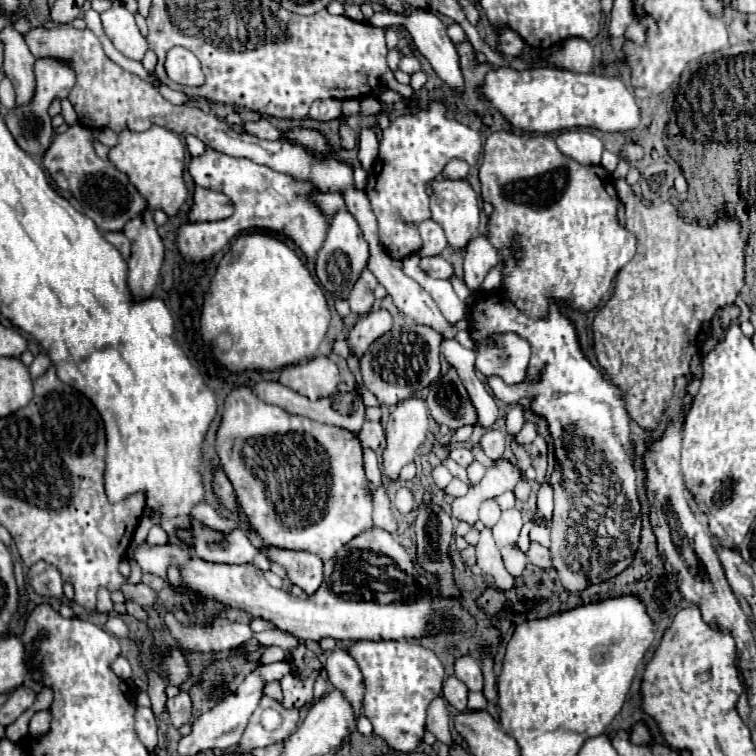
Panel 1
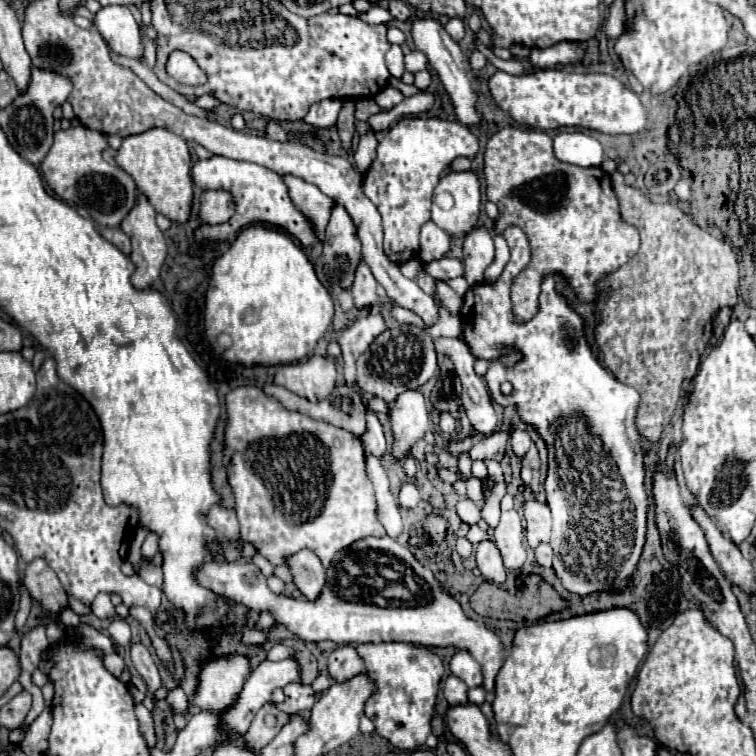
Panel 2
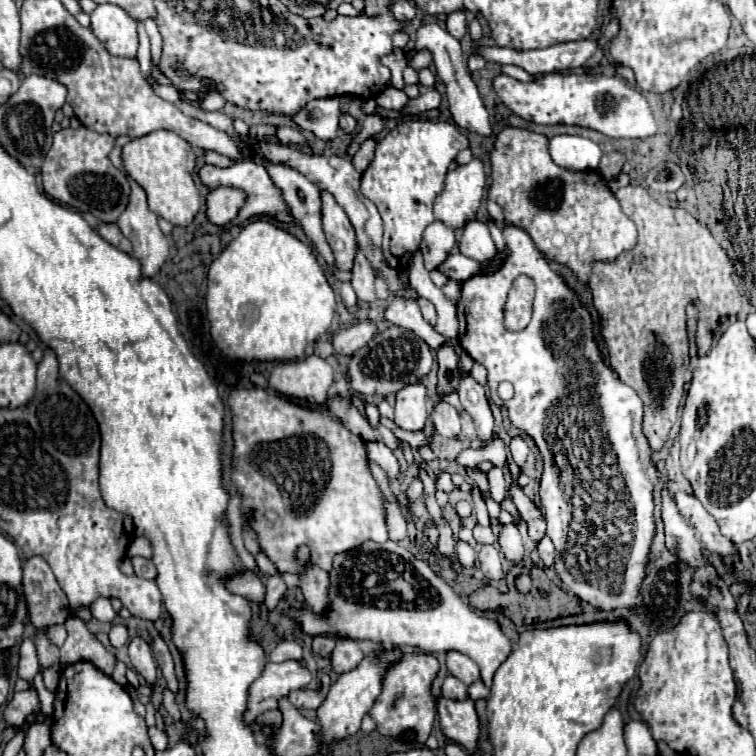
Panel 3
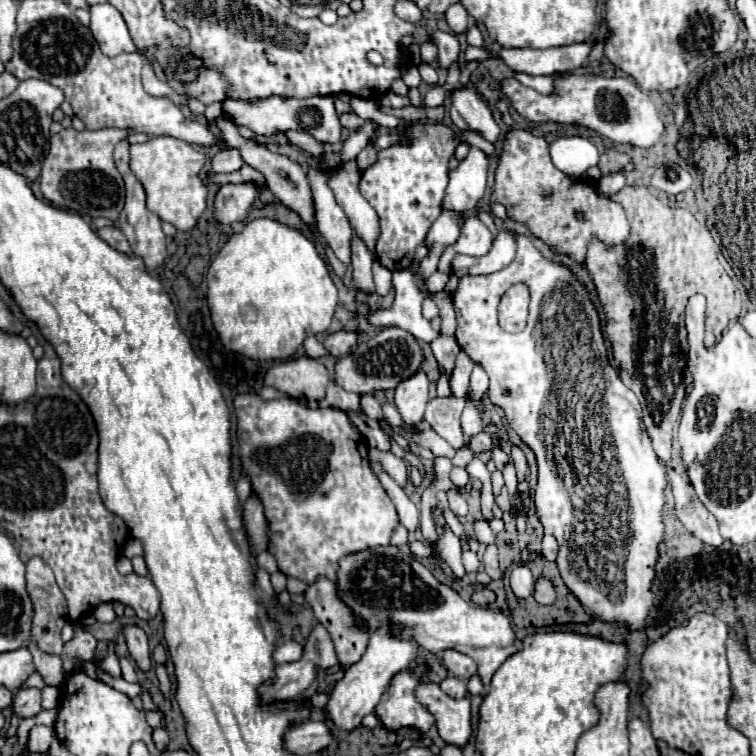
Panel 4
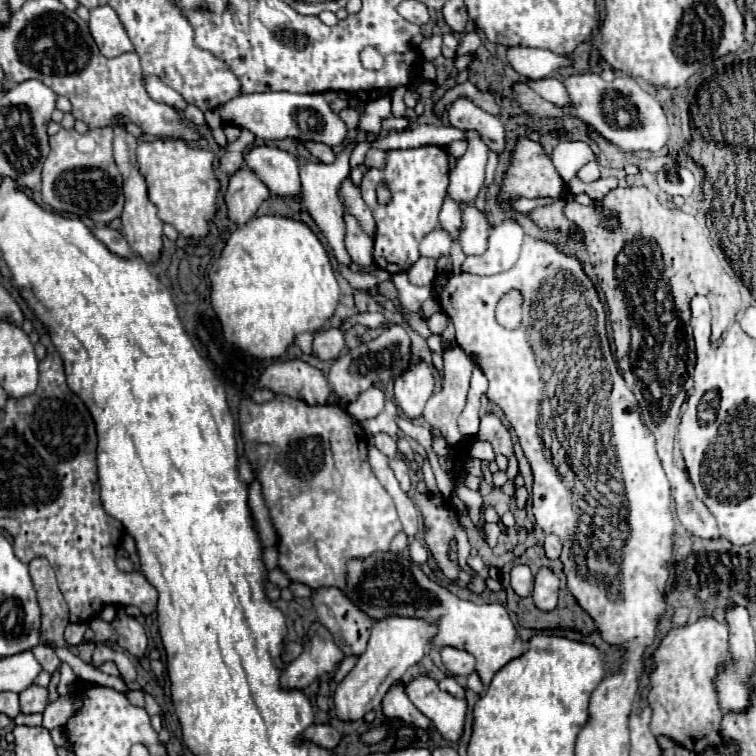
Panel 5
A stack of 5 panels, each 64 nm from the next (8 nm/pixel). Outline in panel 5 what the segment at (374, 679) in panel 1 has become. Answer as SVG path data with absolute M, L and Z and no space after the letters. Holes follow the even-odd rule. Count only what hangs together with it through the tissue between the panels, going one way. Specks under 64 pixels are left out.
M398 682L394 684L384 700L382 700L382 712L386 716L386 720L402 720L402 722L408 722L408 724L414 724L414 726L430 726L432 722L410 702L408 694L404 692L404 684Z

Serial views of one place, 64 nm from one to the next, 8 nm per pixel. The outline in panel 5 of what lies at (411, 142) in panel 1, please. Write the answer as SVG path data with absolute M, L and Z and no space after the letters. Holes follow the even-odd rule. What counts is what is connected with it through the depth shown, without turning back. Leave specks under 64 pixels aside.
M426 144L410 150L388 150L386 152L386 166L384 168L370 168L366 176L360 182L362 198L370 206L374 218L376 218L376 236L374 236L374 262L382 270L406 270L410 268L418 258L418 244L424 238L425 230L432 230L433 217L438 217L444 196L448 188L448 152L444 146ZM380 184L386 184L392 198L388 204L380 204L376 200L376 188Z

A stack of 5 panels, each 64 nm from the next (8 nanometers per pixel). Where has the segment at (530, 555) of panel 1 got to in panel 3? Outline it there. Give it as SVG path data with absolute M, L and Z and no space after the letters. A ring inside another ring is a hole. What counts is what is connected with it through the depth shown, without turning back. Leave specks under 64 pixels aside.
M550 538L540 540L540 544L538 544L538 554L540 554L542 564L544 564L546 568L550 568L552 562L554 562L554 556L556 556L556 550L554 550L554 544L552 544Z

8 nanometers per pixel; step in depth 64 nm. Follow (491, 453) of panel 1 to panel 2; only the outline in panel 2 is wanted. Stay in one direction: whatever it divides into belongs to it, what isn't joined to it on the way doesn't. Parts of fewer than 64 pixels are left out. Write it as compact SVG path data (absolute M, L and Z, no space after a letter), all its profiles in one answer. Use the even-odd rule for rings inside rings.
M512 428L506 432L492 432L486 438L482 438L478 444L474 444L470 448L470 456L474 460L484 460L484 458L492 458L496 462L500 462L506 454L506 444L510 440Z

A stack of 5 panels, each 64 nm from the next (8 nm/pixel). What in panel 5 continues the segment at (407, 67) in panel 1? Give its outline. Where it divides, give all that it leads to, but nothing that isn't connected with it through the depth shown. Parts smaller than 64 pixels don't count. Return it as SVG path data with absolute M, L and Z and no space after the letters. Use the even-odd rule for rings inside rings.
M430 36L428 40L424 40L418 46L418 52L422 54L424 60L434 60L440 56L440 46L442 46L442 38L440 36Z

